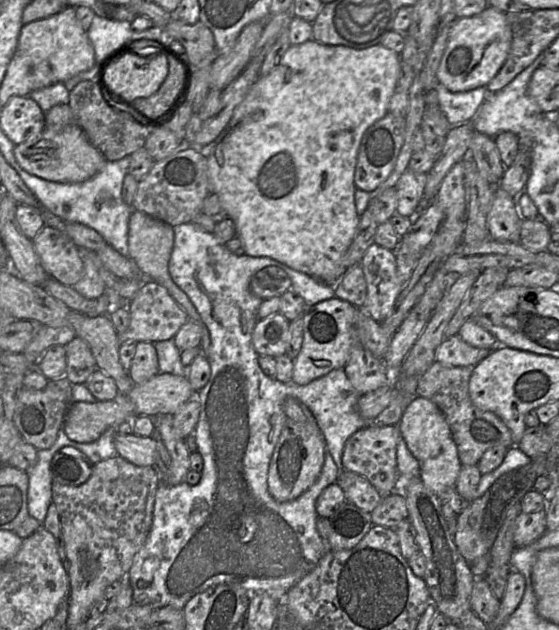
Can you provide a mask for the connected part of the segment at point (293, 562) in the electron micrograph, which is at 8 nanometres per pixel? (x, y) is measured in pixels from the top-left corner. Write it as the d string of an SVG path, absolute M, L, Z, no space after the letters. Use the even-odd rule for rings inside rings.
M193 223L181 224L181 225L173 227L173 229L174 229L174 247L173 247L173 251L172 251L172 254L171 254L171 257L170 257L170 260L169 260L169 264L168 264L169 273L170 273L173 281L175 282L175 284L182 291L184 291L187 294L187 296L189 297L189 299L191 300L193 305L195 306L197 312L199 313L199 315L201 317L202 322L205 324L206 328L208 329L208 332L210 334L210 340L211 340L210 352L209 352L209 355L207 356L207 360L208 360L209 365L210 365L211 374L210 374L210 378L209 378L209 381L207 382L207 384L200 391L196 392L196 397L197 397L198 401L200 402L200 413L199 413L199 418L198 418L198 421L197 421L197 425L196 425L196 427L195 427L195 429L193 431L193 435L195 437L195 441L196 441L196 445L197 445L196 451L199 454L201 454L201 456L203 458L203 469L201 471L201 479L196 485L189 485L188 483L182 482L182 483L180 483L178 485L171 486L171 485L168 485L168 484L164 483L162 481L162 479L160 480L160 483L159 483L159 485L157 487L157 490L156 490L156 493L155 493L153 519L152 519L152 524L151 524L151 528L150 528L148 537L147 537L145 543L143 544L143 546L141 547L141 549L135 555L133 563L132 563L132 566L131 566L130 570L128 571L128 574L126 576L128 578L128 581L129 581L130 585L133 588L133 603L139 604L139 605L150 604L150 605L153 606L153 608L161 608L161 607L165 607L165 606L172 606L172 607L174 607L176 609L182 609L185 606L185 604L193 596L195 596L196 594L198 594L200 592L203 592L203 591L207 590L210 587L214 587L214 586L221 585L221 584L231 584L231 583L239 584L242 588L246 589L249 592L267 591L268 593L272 594L274 597L277 597L277 598L279 598L281 600L284 600L284 596L286 595L287 591L289 589L291 589L294 585L296 585L308 573L310 573L315 568L315 566L318 564L318 562L323 557L323 555L326 553L326 551L328 550L327 542L319 535L319 533L317 531L317 528L316 528L316 521L317 521L317 516L318 516L317 513L316 513L316 500L317 500L318 496L320 495L320 493L322 492L322 490L324 488L326 488L328 485L330 485L332 483L335 483L337 481L337 477L338 477L339 473L340 473L341 468L339 468L337 466L337 464L335 463L331 453L329 451L325 451L325 458L324 458L323 466L322 466L322 469L321 469L321 472L320 472L318 478L300 496L298 496L297 498L295 498L293 500L290 500L290 501L278 502L271 496L271 494L268 491L267 478L268 478L269 463L270 463L273 451L274 451L274 447L275 447L275 445L276 445L276 443L277 443L277 441L279 439L279 436L281 434L283 426L284 426L284 424L286 422L286 415L285 415L285 412L284 412L284 401L288 397L294 397L295 398L295 396L292 396L292 394L297 394L297 393L291 393L291 391L292 391L291 382L289 382L289 383L282 383L282 382L278 381L275 378L269 377L269 376L267 376L267 375L265 375L263 373L263 371L261 370L261 368L259 366L259 363L258 363L258 356L259 356L259 354L256 353L256 351L254 350L253 345L252 345L252 332L254 330L255 325L259 321L259 319L258 319L258 310L259 310L259 307L260 307L263 299L257 297L251 291L250 282L251 282L251 279L252 279L253 275L255 273L257 273L258 271L260 271L261 269L263 269L265 267L268 267L268 266L279 267L282 270L284 270L288 274L290 279L291 279L292 286L291 286L290 290L293 290L296 293L298 293L305 300L305 302L306 302L308 307L312 307L312 306L314 306L315 304L317 304L317 303L319 303L321 301L334 298L335 297L335 290L334 290L335 286L330 286L328 284L325 284L325 283L323 283L323 282L321 282L319 280L314 279L313 277L311 277L311 276L309 276L309 275L307 275L305 273L296 271L296 270L292 269L291 267L287 266L286 264L281 263L279 261L276 261L274 259L271 259L269 257L252 257L252 256L249 256L249 255L246 255L246 254L241 255L241 256L237 256L237 255L231 253L226 248L225 244L221 244L218 241L218 239L214 236L214 234L207 233L206 231L202 230L200 227L198 227L197 225L194 225Z

